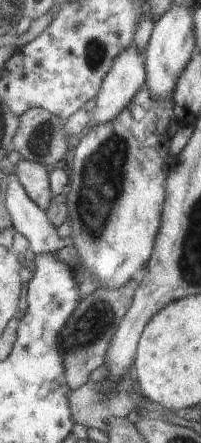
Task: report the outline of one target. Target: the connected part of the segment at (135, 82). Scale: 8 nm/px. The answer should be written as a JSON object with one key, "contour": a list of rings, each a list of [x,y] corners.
{"contour":[[[130,46],[120,57],[115,58],[96,96],[91,125],[110,120],[137,96],[146,80],[144,55],[144,51],[140,52]]]}

